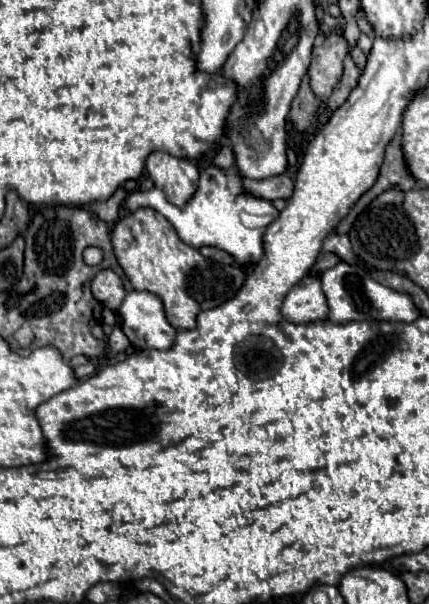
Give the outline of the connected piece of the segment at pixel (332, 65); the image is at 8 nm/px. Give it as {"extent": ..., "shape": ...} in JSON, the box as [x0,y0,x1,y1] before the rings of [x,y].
{"extent":[308,34,366,100],"shape":[[[330,34],[322,46],[316,46],[314,52],[312,52],[312,64],[310,64],[310,70],[308,70],[308,76],[310,76],[310,86],[314,90],[314,94],[320,98],[320,100],[326,100],[330,94],[332,94],[332,88],[334,84],[340,80],[342,76],[342,60],[346,54],[352,54],[354,62],[358,68],[364,68],[366,64],[366,56],[362,54],[362,50],[356,46],[356,48],[350,48],[346,38],[344,36],[336,36],[336,34]]]}

